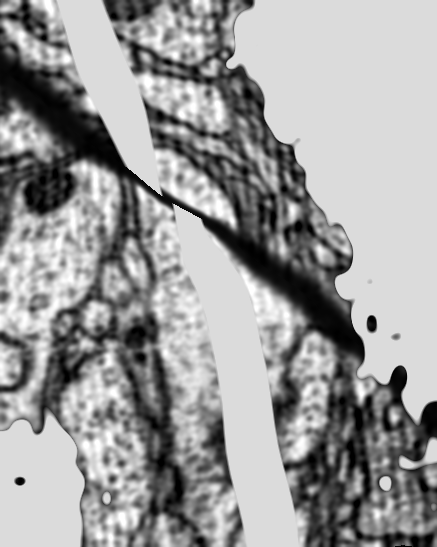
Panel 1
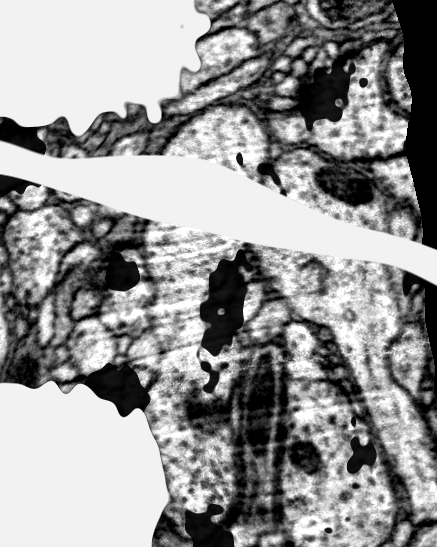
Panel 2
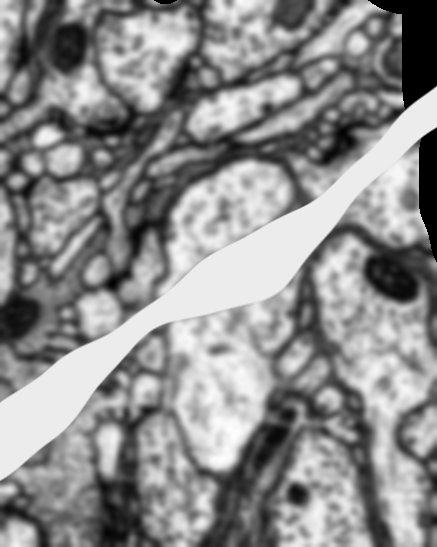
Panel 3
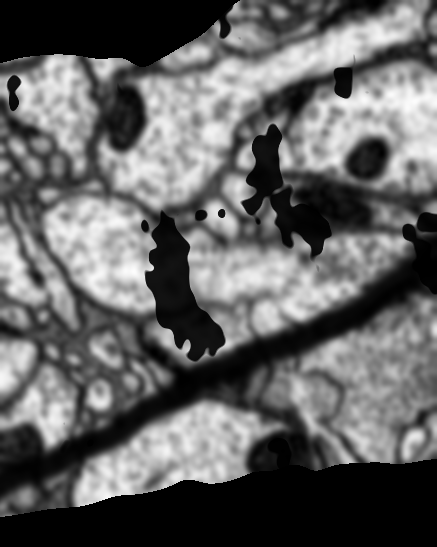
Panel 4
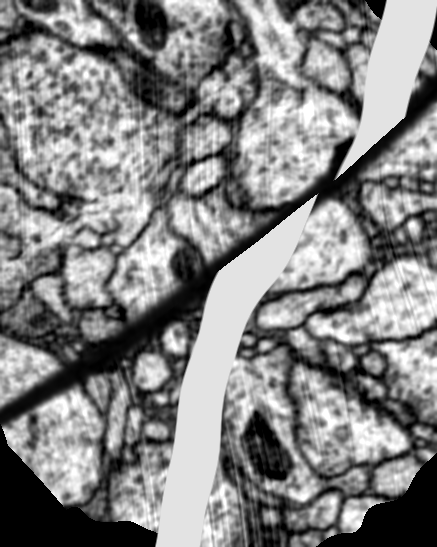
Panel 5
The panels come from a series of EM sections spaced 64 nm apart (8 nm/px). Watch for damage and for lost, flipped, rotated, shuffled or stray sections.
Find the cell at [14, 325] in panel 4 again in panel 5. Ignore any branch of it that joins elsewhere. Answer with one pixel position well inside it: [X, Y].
[339, 358]

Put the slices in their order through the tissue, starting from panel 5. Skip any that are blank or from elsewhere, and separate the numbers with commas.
5, 4, 2, 3, 1

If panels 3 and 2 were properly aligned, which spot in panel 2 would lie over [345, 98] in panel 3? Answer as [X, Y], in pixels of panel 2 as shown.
[292, 45]

